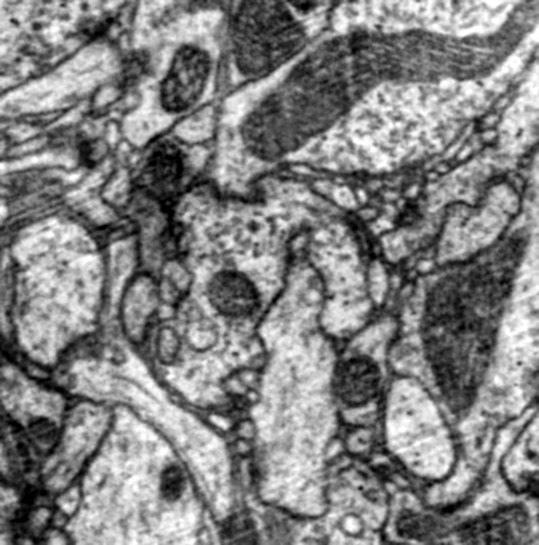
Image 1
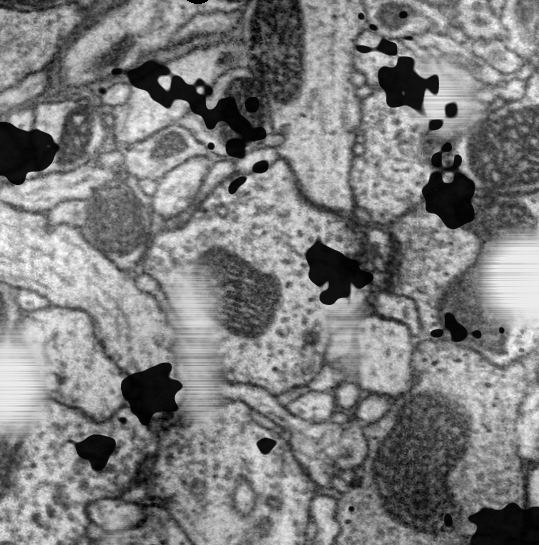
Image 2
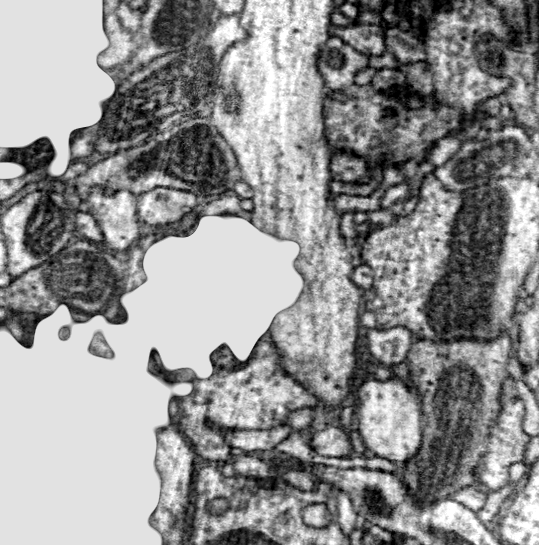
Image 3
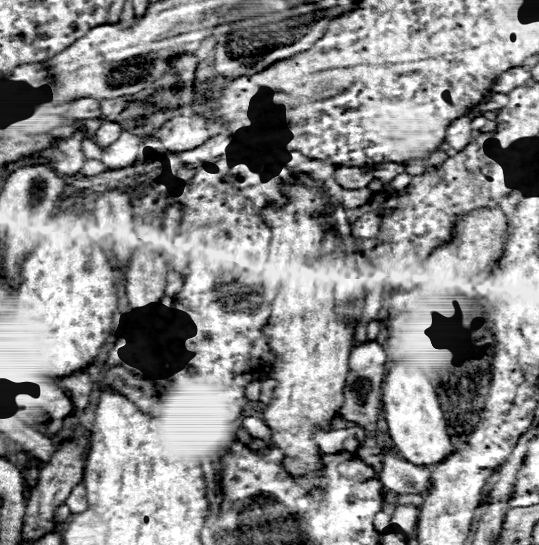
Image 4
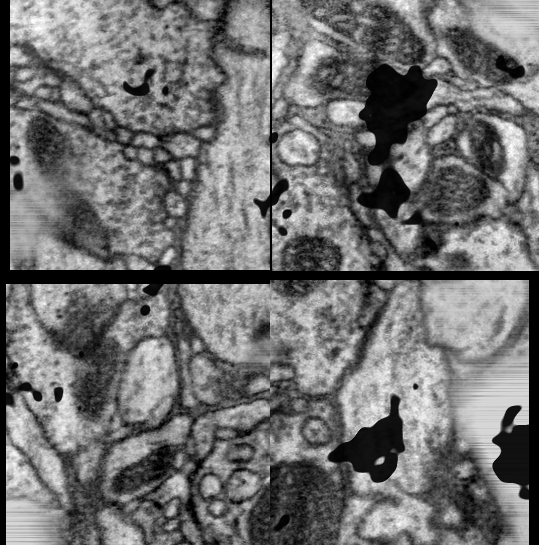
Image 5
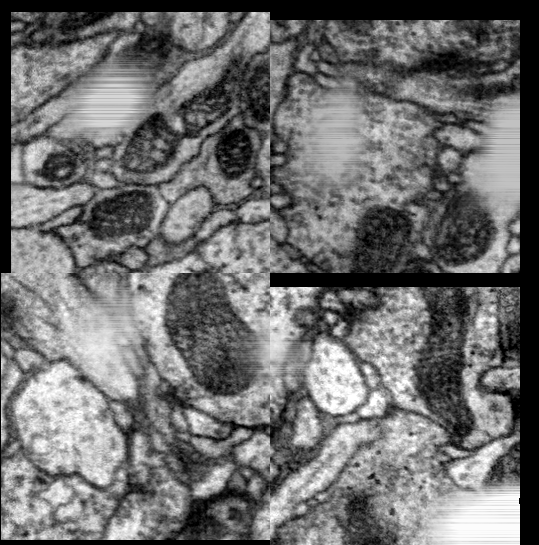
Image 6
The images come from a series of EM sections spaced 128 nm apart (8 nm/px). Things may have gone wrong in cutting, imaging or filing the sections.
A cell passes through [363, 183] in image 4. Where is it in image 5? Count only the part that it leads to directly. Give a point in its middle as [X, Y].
[180, 146]

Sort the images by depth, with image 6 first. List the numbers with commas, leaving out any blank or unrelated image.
6, 2, 3, 5, 4, 1

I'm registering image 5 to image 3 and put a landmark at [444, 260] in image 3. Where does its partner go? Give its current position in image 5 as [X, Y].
[94, 199]

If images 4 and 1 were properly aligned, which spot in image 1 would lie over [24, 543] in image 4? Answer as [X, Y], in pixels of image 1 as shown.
[17, 542]

